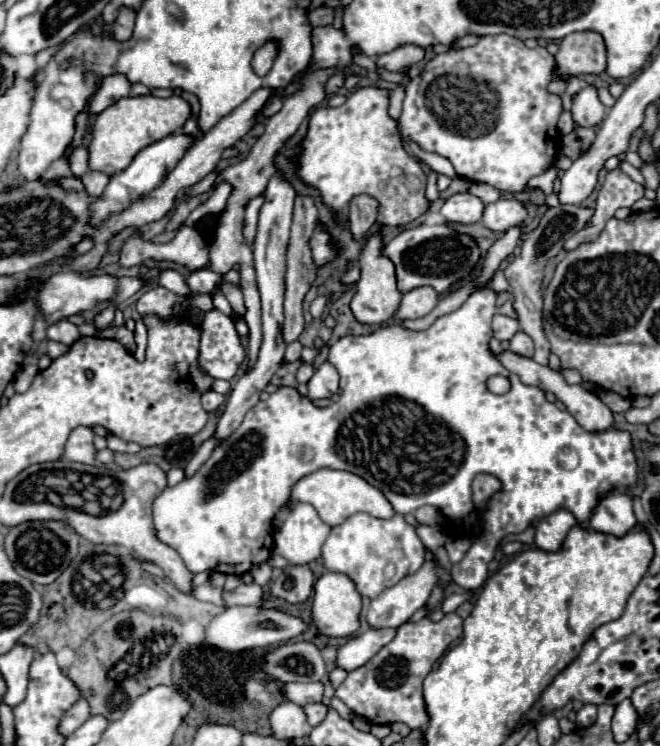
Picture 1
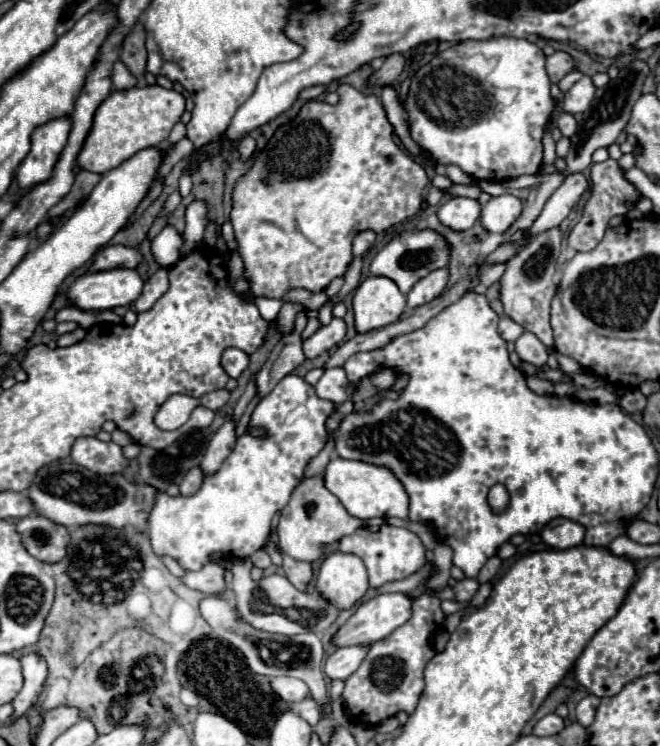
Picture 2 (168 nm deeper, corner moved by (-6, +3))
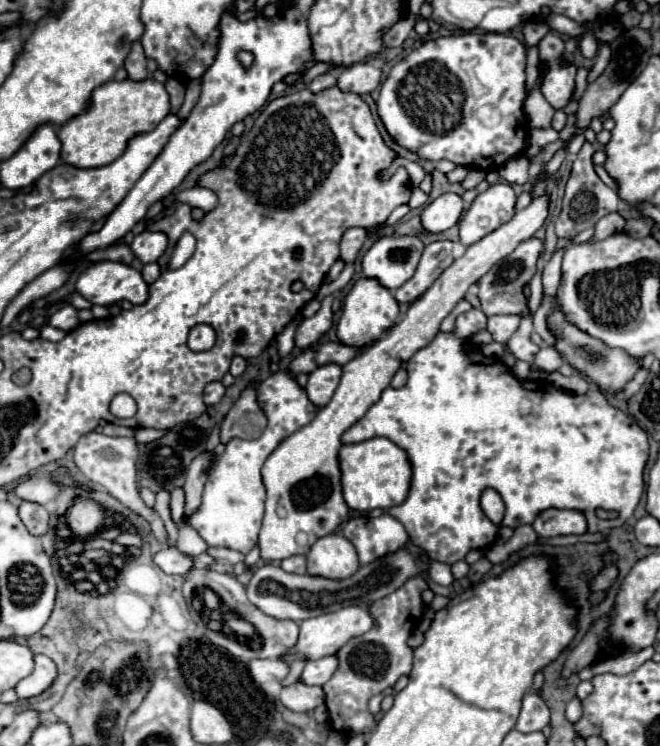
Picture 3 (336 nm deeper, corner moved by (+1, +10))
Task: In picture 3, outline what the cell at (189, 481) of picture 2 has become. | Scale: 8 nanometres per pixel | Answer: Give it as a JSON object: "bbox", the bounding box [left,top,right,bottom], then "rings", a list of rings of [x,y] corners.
{"bbox":[171,488,185,522],"rings":[[[173,488],[171,490],[171,516],[175,522],[181,522],[183,510],[185,510],[185,490]]]}

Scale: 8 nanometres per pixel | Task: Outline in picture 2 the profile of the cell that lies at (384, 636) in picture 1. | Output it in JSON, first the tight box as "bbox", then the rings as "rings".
{"bbox":[324,649,368,679],"rings":[[[336,649],[324,663],[324,673],[330,679],[348,679],[360,665],[360,661],[364,659],[364,653],[368,653],[368,649]]]}

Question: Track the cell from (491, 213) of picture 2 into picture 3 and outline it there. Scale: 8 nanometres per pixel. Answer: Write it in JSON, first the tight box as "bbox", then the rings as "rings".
{"bbox":[459,182,515,246],"rings":[[[507,182],[493,184],[481,192],[459,222],[461,244],[469,246],[509,222],[515,214],[515,200],[515,192]]]}

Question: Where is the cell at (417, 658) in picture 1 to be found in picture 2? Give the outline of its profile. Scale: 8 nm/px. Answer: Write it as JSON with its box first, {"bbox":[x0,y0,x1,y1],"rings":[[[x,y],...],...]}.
{"bbox":[342,591,446,727],"rings":[[[424,591],[422,595],[410,597],[410,601],[412,617],[396,631],[392,631],[390,637],[372,645],[360,667],[344,683],[342,697],[346,701],[350,717],[366,727],[376,727],[398,711],[412,713],[420,693],[424,691],[424,665],[436,653],[430,645],[432,631],[444,623],[446,615],[442,613],[440,599],[434,591]]]}

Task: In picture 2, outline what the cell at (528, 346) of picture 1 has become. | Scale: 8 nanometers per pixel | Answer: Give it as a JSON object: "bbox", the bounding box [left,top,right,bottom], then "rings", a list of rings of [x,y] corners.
{"bbox":[516,331,548,367],"rings":[[[524,331],[522,337],[516,341],[516,353],[524,363],[532,363],[536,367],[544,365],[548,359],[546,345],[534,333],[528,331]]]}

